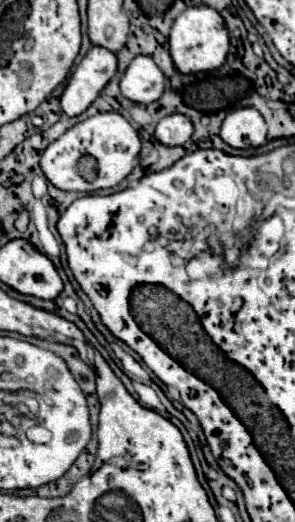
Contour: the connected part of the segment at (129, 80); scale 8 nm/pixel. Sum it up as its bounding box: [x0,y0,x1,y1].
[121,56,165,104]

